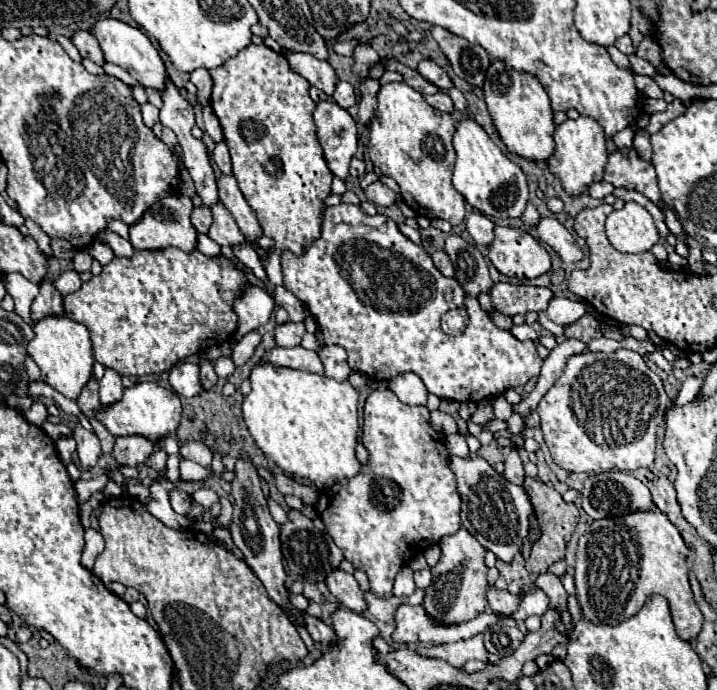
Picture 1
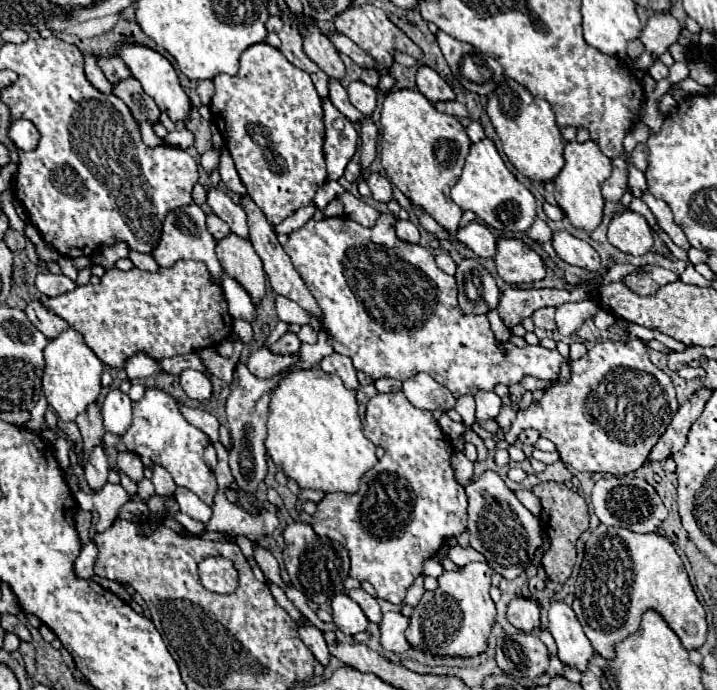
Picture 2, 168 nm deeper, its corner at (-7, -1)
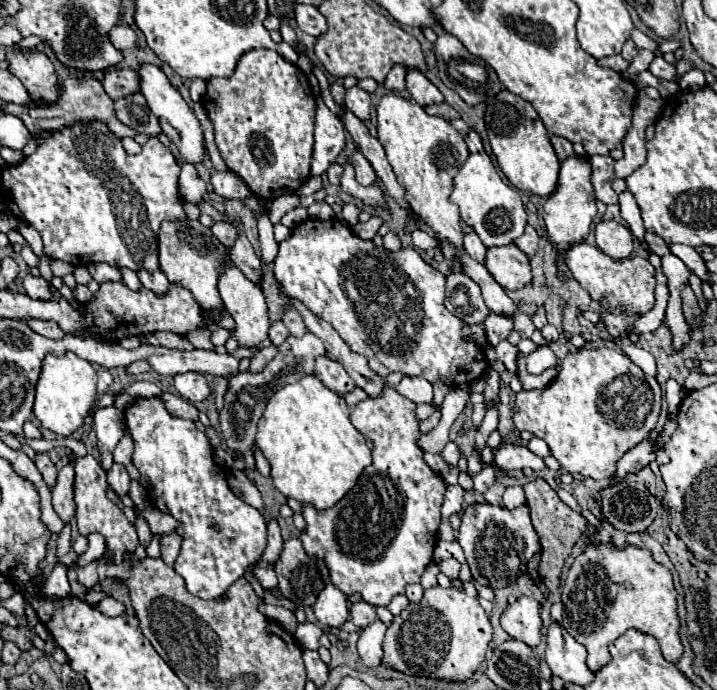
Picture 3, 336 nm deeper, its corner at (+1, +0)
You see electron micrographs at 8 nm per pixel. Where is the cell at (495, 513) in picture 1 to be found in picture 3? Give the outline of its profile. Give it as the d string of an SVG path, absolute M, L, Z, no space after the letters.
M490 504L468 506L462 516L458 542L464 550L474 580L490 588L504 588L516 584L516 580L526 574L528 560L540 550L540 542L532 528L526 506L518 506L514 510Z

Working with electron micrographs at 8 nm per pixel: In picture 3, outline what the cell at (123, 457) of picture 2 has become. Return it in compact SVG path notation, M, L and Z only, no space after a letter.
M114 464L112 470L108 472L108 484L110 488L118 494L118 496L124 496L128 494L128 486L130 486L130 476L126 472L126 468L122 464Z

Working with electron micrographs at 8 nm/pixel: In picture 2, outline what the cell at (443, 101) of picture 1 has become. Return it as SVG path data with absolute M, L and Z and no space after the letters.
M438 101L438 103L434 103L434 107L436 107L438 111L442 111L442 113L448 113L448 115L458 117L458 119L468 117L466 107L464 107L462 103L458 103L458 101Z

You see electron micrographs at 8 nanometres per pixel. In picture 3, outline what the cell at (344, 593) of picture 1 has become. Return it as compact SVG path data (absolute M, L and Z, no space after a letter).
M356 602L350 606L350 620L358 626L358 628L366 628L370 626L372 622L378 620L376 612L374 612L374 606L366 604L366 602Z

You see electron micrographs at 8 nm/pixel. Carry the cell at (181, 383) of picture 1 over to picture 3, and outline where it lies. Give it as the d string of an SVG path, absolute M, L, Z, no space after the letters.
M184 372L174 376L174 388L178 394L190 402L206 400L210 396L210 386L200 372Z

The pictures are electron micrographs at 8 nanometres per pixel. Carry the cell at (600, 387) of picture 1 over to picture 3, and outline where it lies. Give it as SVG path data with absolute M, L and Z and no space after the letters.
M580 348L576 354L568 354L562 364L560 364L560 370L558 370L558 376L542 390L522 390L516 394L516 404L514 404L514 422L516 422L516 430L528 430L532 432L534 436L542 438L550 450L552 450L552 456L560 462L560 466L570 472L570 474L580 474L584 478L594 478L594 480L604 480L604 478L610 478L614 472L616 472L616 462L630 450L634 448L636 444L640 444L642 440L648 438L648 434L654 430L656 422L658 422L658 414L660 414L660 396L662 396L662 388L660 384L656 382L656 378L644 374L622 350L618 348Z

